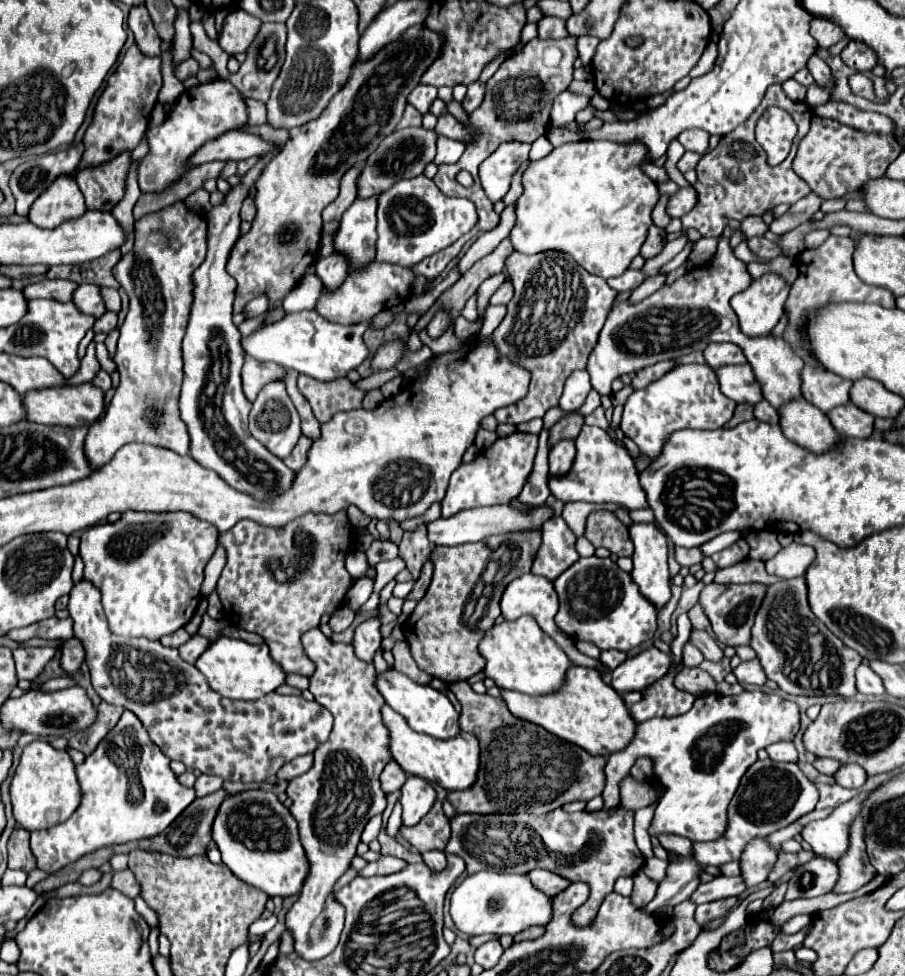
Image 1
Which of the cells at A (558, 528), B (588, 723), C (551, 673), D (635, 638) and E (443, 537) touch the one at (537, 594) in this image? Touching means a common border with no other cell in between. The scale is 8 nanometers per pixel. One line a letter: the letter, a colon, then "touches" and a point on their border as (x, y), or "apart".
A: touches (542, 576)
B: touches (595, 669)
C: touches (545, 633)
D: touches (557, 612)
E: apart

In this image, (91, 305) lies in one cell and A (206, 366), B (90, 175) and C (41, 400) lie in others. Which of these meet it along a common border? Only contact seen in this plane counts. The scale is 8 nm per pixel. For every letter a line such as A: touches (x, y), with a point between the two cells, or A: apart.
A: apart
B: apart
C: apart

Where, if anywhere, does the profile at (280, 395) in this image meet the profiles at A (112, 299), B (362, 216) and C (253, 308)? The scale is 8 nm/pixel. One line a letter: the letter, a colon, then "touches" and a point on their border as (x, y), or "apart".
A: apart
B: apart
C: apart

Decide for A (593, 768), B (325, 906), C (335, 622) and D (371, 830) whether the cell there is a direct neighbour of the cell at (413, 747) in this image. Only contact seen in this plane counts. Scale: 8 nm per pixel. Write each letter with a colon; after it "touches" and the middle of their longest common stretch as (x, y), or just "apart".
A: touches (479, 762)
B: touches (388, 730)
C: apart
D: apart

